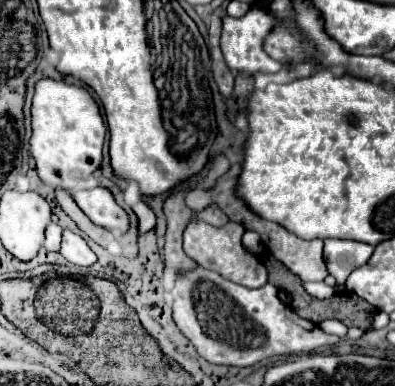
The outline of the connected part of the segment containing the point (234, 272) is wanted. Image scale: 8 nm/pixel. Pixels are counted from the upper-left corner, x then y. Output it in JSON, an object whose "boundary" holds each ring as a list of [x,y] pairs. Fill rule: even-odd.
{"boundary":[[[192,219],[184,231],[184,251],[194,261],[198,261],[202,267],[218,271],[228,281],[234,281],[244,287],[262,287],[268,281],[266,267],[260,259],[248,255],[242,249],[242,235],[244,235],[244,227],[240,223],[230,221],[224,227],[214,227],[204,221]]]}

